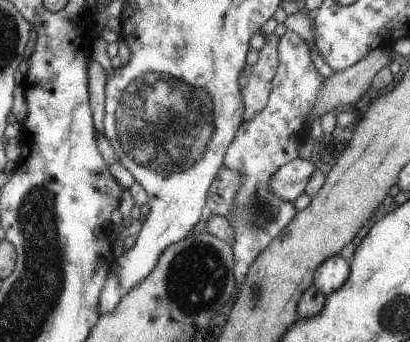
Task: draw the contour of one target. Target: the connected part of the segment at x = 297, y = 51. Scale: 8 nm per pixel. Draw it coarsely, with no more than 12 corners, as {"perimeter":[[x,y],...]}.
{"perimeter":[[279,38],[267,106],[242,123],[223,167],[242,174],[234,212],[237,288],[291,223],[268,192],[309,127],[323,80],[306,44]]}

